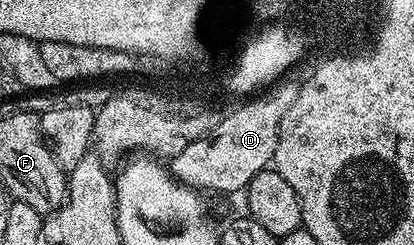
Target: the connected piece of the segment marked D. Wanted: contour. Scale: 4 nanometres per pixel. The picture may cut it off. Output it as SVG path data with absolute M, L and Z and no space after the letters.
M286 82L278 83L276 86L270 87L268 90L262 91L260 95L256 98L250 99L248 102L250 104L245 104L242 108L237 108L234 112L229 112L226 116L222 115L213 129L205 136L201 136L195 142L191 142L186 146L184 150L179 153L176 153L172 157L173 164L171 163L171 171L174 176L183 184L189 185L190 188L195 188L198 190L206 190L205 188L210 188L213 192L237 192L240 193L242 190L248 188L251 178L255 178L255 174L259 174L263 169L270 167L273 163L273 155L275 154L275 146L277 145L277 131L279 126L283 122L283 114L287 114L287 110L291 108L291 102L295 102L297 97L298 85L294 84L285 84Z

